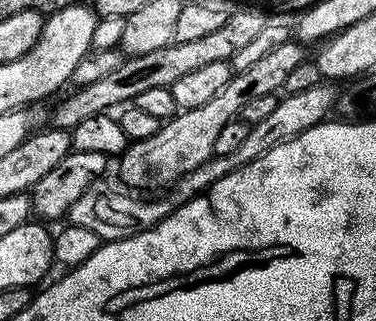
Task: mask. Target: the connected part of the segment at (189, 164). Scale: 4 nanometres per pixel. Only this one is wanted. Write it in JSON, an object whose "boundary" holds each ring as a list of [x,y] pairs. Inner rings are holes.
{"boundary":[[[287,40],[281,42],[278,46],[273,46],[268,52],[264,52],[264,56],[260,56],[260,60],[256,60],[256,64],[231,73],[228,84],[224,84],[224,88],[220,88],[220,92],[216,92],[216,96],[212,96],[212,100],[208,100],[208,104],[200,104],[200,108],[183,110],[175,114],[174,117],[165,119],[159,130],[152,136],[148,136],[148,140],[130,142],[117,159],[117,162],[119,161],[119,175],[117,174],[117,177],[123,187],[129,188],[134,192],[146,192],[142,190],[166,192],[177,186],[181,178],[188,176],[188,172],[200,168],[200,164],[204,164],[209,158],[214,157],[214,145],[219,132],[224,128],[224,124],[235,121],[241,115],[244,104],[257,100],[259,96],[278,94],[281,91],[284,79],[292,73],[292,68],[296,68],[296,64],[304,61],[304,54],[302,54],[301,49],[303,50],[303,47],[294,40]]]}

